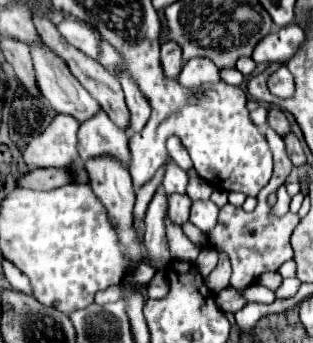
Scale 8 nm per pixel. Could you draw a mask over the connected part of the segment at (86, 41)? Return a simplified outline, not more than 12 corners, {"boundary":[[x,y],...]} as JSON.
{"boundary":[[62,20],[58,32],[86,56],[98,56],[98,32],[80,20]]}

